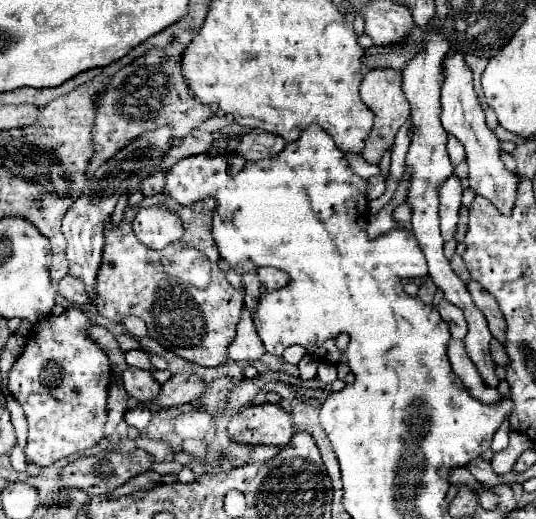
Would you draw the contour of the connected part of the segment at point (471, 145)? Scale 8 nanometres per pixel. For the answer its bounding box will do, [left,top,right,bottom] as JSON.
[441,54,519,214]

